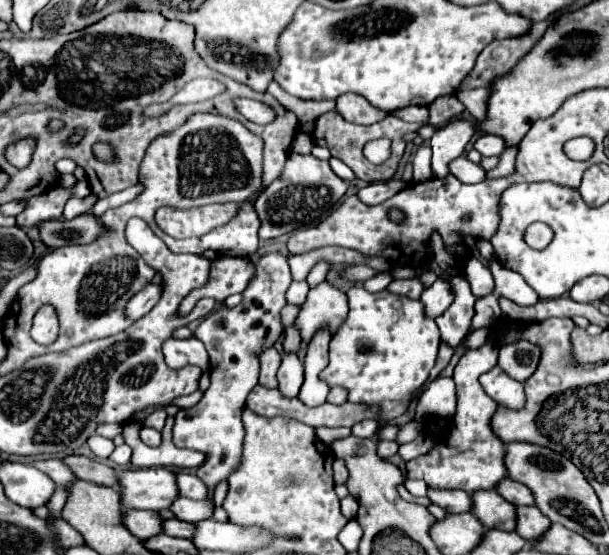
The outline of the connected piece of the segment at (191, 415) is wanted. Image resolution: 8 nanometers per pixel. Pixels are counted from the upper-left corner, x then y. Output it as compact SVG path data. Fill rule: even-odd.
M279 252L263 254L255 262L255 276L243 292L243 302L235 308L217 308L195 330L195 336L205 344L211 358L211 386L197 406L179 410L173 426L173 442L179 448L187 446L189 450L199 450L209 456L205 458L205 464L197 468L197 476L205 480L205 484L209 484L207 500L213 500L215 486L219 482L225 482L229 474L237 472L237 464L241 464L241 414L247 394L253 390L253 386L257 386L261 354L267 348L275 346L275 342L283 334L279 312L287 304L285 292L291 282L293 278L287 256Z

